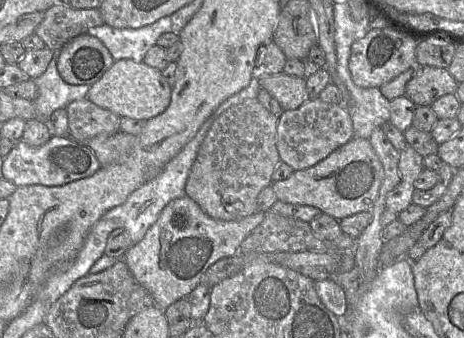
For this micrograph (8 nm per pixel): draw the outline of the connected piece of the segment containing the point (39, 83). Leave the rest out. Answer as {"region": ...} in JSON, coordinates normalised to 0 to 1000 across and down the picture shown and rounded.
{"region":[[[129,145],[114,148],[112,175],[84,228],[69,234],[82,275],[71,296],[78,352],[97,361],[123,322],[140,322],[142,314],[166,296],[183,293],[194,260],[192,251],[153,251],[136,240],[123,204],[123,178]]]}

